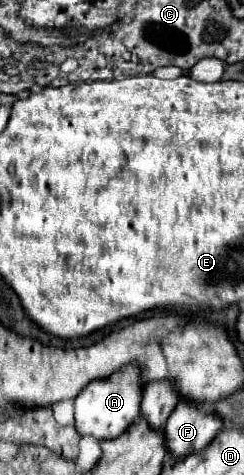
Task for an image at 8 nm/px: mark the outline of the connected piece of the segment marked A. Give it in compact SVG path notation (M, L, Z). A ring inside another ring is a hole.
M127 365L105 379L91 381L75 399L75 427L81 435L89 433L99 439L111 439L123 433L135 417L139 417L141 411L141 399L143 399L143 385L141 385L141 371L139 365Z

